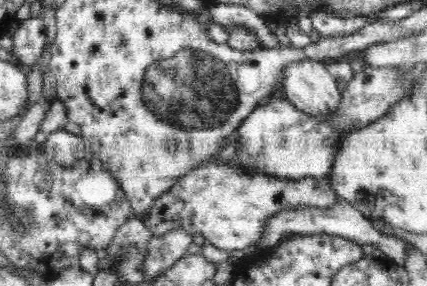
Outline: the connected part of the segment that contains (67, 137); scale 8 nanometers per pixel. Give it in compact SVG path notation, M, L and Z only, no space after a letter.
M64 128L51 132L43 144L46 157L59 166L70 167L75 161L90 156L85 139Z

